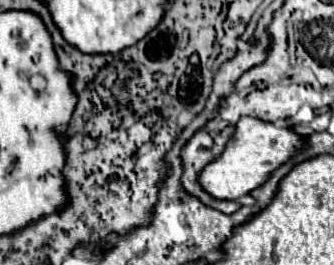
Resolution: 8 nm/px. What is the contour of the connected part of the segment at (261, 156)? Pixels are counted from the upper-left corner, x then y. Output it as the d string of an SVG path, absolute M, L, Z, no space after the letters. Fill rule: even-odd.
M240 119L236 123L234 137L226 143L226 149L220 159L208 163L200 175L200 183L204 191L208 191L216 199L240 199L250 191L264 185L270 175L284 163L288 163L294 155L310 149L308 139L298 135L290 127L280 127L274 123L266 123L260 119Z

